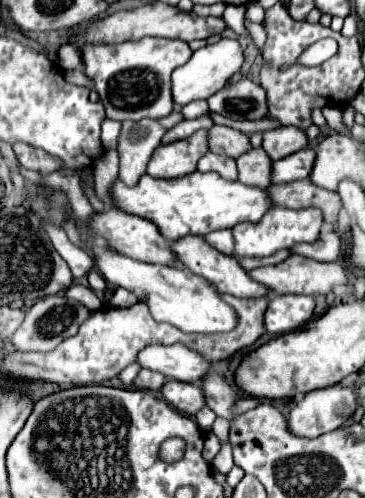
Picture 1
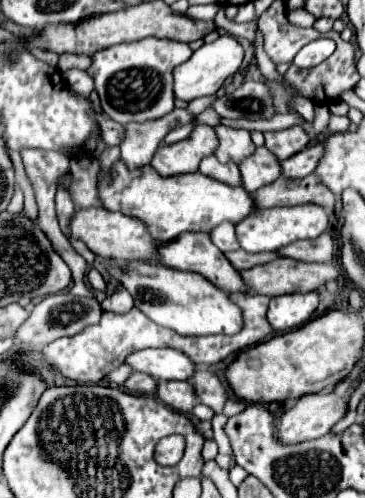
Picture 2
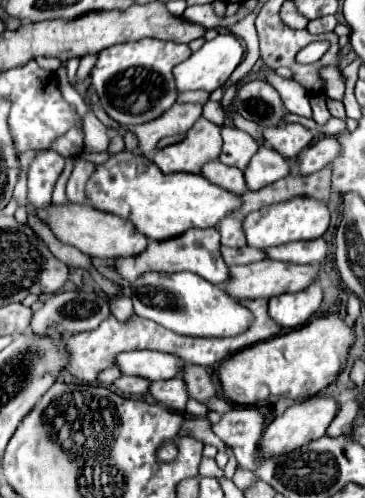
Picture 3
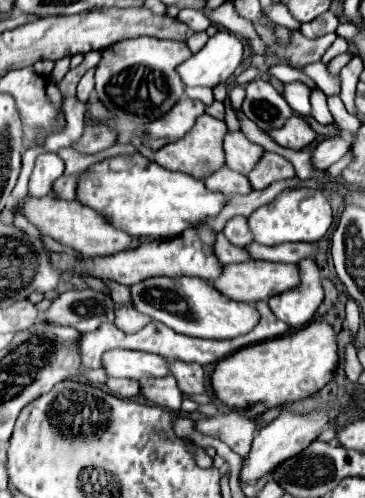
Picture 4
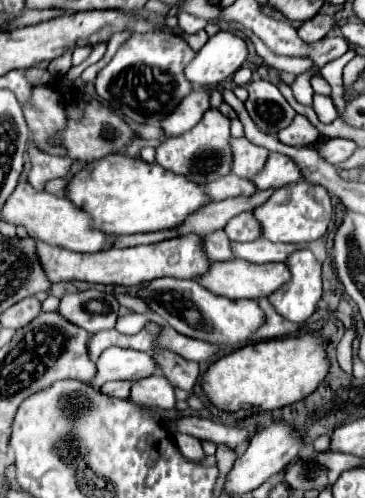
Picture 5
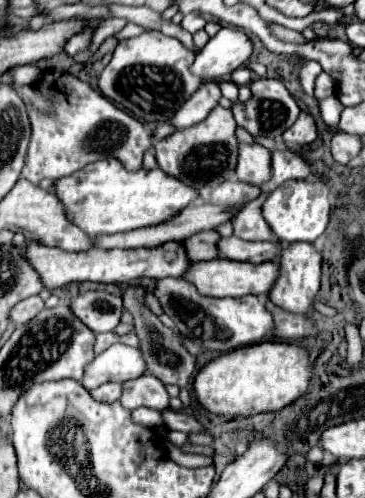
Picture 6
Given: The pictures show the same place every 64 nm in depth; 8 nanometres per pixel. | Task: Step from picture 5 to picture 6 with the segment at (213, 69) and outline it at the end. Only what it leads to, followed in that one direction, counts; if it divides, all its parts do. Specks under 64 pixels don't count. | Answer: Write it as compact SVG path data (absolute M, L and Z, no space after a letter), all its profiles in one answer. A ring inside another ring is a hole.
M222 28L210 42L200 50L192 72L208 80L220 80L230 76L252 56L254 44L248 34L240 28Z

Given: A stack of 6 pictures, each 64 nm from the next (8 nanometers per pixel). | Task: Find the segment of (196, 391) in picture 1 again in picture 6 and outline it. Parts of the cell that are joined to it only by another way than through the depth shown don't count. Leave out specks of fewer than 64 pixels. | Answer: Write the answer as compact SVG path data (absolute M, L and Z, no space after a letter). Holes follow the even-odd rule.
M140 376L134 380L122 382L122 396L120 404L128 410L146 406L146 408L168 408L168 392L160 380L154 376Z

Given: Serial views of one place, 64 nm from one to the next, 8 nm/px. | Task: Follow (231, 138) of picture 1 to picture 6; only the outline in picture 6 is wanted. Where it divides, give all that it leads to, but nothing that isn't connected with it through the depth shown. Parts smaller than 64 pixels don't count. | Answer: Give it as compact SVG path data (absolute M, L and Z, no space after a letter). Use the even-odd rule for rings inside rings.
M240 144L240 156L238 156L238 166L236 174L242 182L262 186L264 182L270 180L272 176L272 166L270 166L270 150L260 146L260 144Z

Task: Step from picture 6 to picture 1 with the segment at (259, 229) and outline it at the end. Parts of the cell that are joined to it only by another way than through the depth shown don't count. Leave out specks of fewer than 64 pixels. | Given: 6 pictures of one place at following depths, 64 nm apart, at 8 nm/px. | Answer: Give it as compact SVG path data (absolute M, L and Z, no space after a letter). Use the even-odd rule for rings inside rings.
M228 228L224 230L216 230L216 232L210 232L208 236L204 236L206 242L210 246L214 246L216 250L224 252L224 254L234 254L234 238L232 238L232 232Z

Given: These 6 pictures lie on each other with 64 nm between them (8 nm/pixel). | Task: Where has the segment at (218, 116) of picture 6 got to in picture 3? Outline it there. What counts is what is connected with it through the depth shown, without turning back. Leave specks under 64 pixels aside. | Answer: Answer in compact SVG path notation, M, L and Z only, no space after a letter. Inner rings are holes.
M198 118L196 124L186 132L186 136L180 142L160 148L154 154L154 164L162 172L200 174L202 166L206 162L218 160L222 152L220 128L222 126L206 118Z

